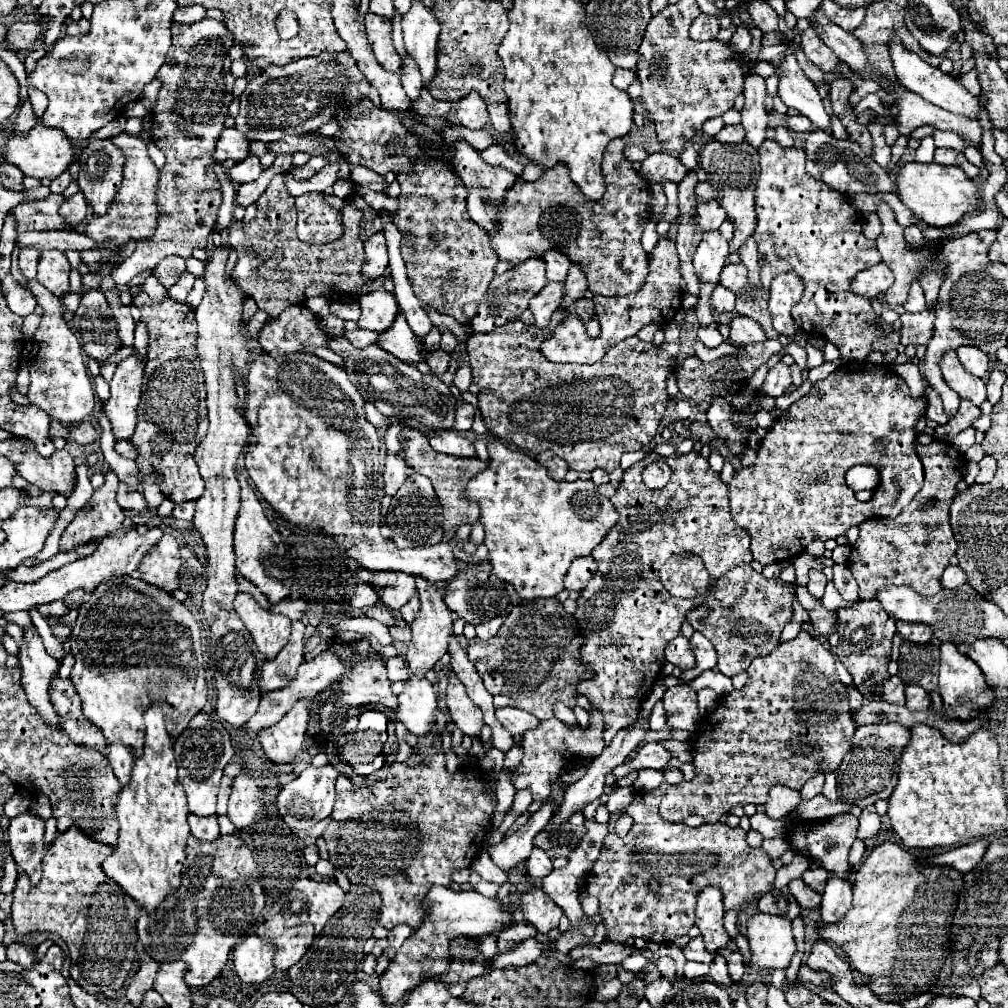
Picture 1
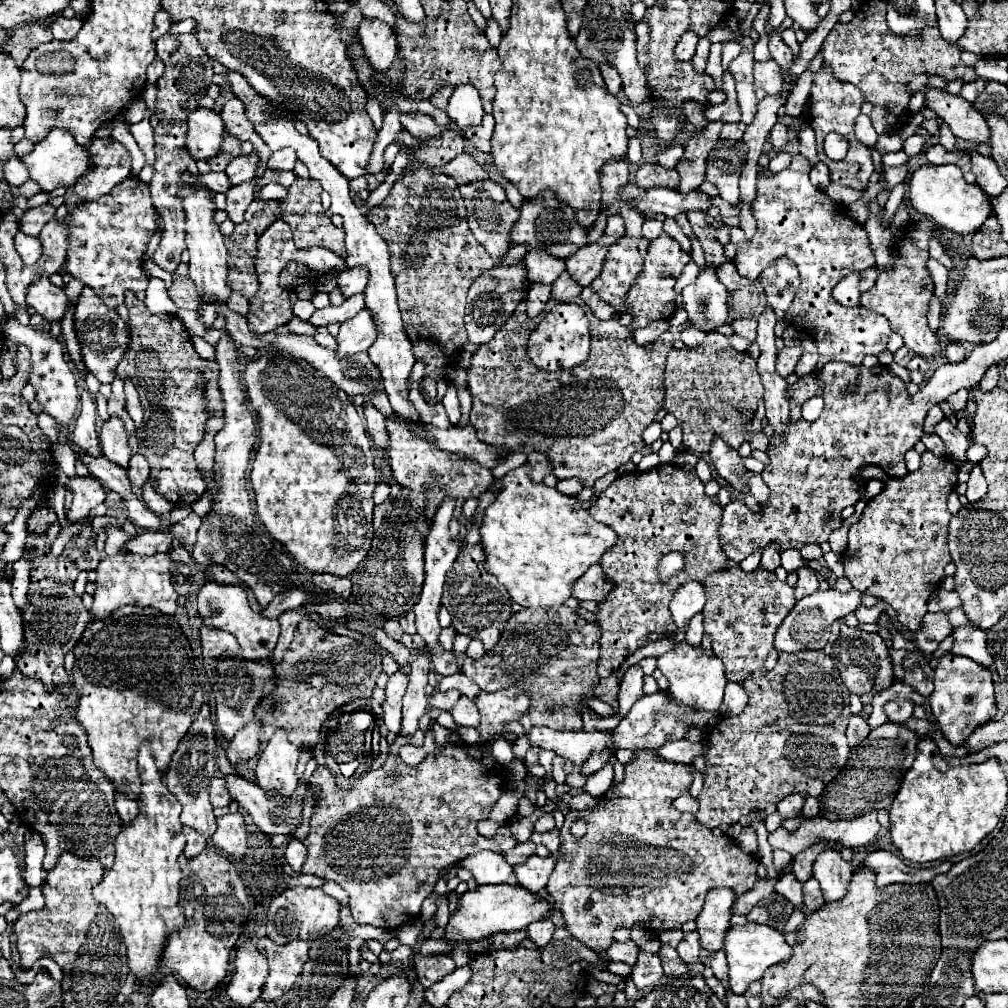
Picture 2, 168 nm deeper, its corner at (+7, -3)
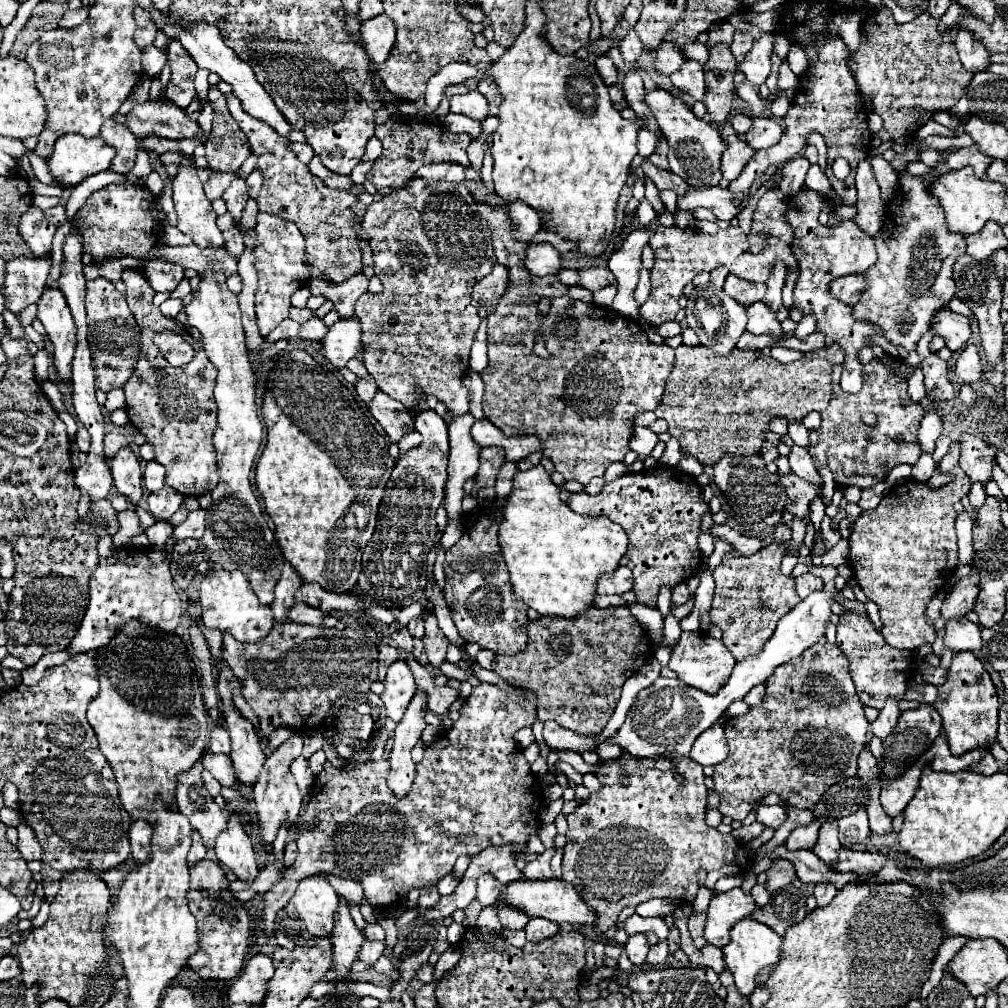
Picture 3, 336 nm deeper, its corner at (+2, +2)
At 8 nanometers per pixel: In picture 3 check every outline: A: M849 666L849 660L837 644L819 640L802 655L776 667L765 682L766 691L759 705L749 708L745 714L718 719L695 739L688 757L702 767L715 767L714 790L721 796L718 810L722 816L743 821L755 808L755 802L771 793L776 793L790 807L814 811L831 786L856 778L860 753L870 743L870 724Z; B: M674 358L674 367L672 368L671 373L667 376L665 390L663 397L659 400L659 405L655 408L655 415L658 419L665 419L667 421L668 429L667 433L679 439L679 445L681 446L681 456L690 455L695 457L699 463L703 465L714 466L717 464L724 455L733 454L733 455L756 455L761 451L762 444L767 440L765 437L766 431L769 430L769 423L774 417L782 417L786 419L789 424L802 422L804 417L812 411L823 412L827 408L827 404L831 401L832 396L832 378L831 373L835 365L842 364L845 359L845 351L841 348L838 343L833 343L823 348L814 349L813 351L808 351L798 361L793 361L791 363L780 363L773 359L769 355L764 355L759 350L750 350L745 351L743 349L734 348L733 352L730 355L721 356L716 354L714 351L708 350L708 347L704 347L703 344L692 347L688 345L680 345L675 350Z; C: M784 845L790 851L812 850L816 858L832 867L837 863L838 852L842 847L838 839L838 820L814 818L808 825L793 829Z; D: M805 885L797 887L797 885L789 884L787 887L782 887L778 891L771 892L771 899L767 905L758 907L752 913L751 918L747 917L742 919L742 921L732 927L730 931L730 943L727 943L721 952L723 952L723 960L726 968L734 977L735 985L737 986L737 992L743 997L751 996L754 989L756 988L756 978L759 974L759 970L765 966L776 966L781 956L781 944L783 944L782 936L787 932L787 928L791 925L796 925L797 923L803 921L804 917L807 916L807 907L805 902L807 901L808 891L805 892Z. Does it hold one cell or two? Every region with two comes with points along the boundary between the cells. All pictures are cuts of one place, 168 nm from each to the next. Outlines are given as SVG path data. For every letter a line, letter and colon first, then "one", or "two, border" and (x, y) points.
A: two, border (725, 719), (723, 731), (728, 752), (723, 761), (713, 765)
B: one
C: two, border (822, 820), (817, 835), (812, 849)
D: two, border (751, 918), (766, 924), (781, 936)

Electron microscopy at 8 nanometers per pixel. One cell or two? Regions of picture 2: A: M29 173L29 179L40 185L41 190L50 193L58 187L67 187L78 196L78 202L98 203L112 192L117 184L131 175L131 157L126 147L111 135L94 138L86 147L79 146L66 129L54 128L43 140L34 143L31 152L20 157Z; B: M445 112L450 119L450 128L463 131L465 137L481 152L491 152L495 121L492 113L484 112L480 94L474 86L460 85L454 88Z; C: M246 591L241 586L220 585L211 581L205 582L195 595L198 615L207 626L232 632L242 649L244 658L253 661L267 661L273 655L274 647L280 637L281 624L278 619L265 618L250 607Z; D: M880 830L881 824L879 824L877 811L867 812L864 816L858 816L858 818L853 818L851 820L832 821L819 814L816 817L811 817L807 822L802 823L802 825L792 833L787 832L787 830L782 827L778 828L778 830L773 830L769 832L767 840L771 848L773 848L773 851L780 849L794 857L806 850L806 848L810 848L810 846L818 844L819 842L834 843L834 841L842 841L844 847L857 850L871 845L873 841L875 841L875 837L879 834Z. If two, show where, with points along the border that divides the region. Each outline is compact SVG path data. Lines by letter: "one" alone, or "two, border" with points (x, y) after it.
A: two, border (86, 147), (89, 165), (83, 174), (77, 178), (71, 189)
B: two, border (485, 113), (480, 123), (468, 126), (462, 130)
C: one
D: one

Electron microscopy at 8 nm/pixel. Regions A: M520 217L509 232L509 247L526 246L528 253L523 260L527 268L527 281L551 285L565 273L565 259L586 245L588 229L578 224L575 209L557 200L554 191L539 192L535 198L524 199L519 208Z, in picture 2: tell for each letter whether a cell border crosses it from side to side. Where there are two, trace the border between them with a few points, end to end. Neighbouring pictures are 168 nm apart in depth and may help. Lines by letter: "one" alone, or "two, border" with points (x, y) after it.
A: two, border (528, 251), (539, 248), (564, 259)

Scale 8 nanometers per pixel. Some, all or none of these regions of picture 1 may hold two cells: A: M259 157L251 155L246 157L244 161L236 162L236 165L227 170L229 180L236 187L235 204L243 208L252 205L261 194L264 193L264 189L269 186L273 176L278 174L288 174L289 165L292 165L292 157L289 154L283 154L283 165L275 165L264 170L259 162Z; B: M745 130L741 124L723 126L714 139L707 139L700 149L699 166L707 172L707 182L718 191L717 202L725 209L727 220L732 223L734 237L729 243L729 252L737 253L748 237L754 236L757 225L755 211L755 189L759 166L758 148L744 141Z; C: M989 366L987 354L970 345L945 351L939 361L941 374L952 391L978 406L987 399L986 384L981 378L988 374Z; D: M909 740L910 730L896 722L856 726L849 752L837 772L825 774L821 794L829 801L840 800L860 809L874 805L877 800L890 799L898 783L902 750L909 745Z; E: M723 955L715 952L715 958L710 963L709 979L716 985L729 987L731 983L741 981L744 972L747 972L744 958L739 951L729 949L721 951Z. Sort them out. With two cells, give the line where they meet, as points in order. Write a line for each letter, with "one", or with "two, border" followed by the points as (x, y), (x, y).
A: two, border (263, 169), (255, 180), (244, 182), (239, 186)
B: two, border (712, 139), (722, 143), (741, 142), (743, 139)
C: two, border (956, 350), (955, 352), (960, 364), (980, 378)
D: two, border (836, 772), (835, 785), (838, 799)
E: two, border (723, 955), (728, 974), (733, 981)

